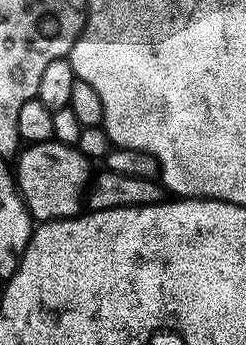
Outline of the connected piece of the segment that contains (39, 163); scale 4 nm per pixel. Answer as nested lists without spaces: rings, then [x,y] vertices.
[[[57,141],[32,143],[17,156],[17,163],[16,182],[31,219],[72,219],[75,215],[83,214],[84,200],[92,183],[92,163],[78,152],[77,146]]]

